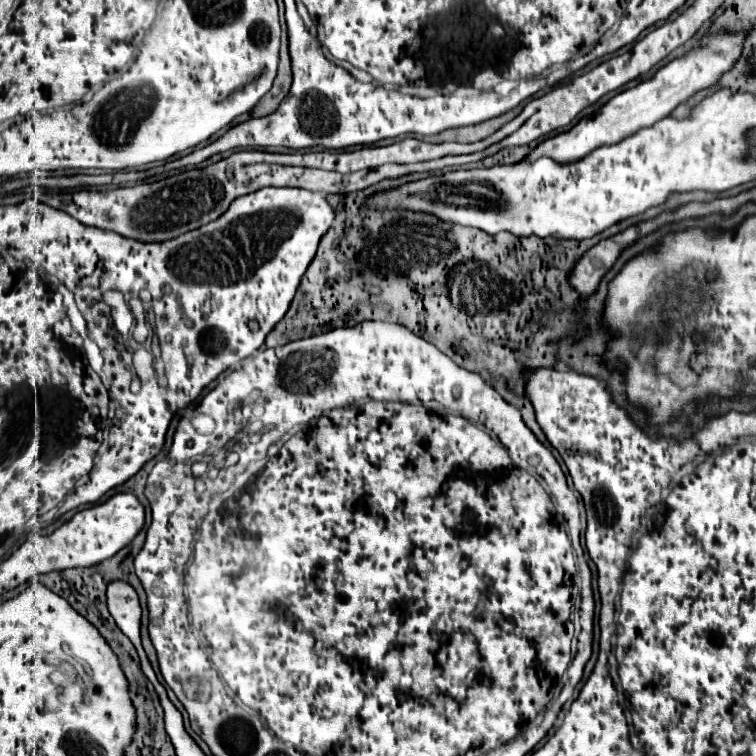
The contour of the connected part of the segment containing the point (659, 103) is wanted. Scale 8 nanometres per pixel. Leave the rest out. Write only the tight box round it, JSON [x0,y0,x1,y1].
[522,31,744,165]

